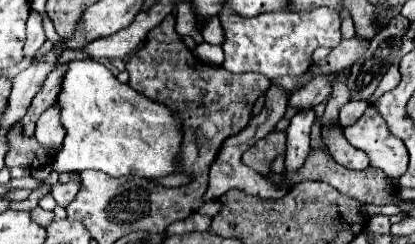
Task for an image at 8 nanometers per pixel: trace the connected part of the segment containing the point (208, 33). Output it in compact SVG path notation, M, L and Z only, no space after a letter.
M216 17L208 19L206 23L202 23L202 37L204 37L206 43L222 45L222 37L224 37L224 33L222 33L222 25L220 25L220 21L218 21Z

